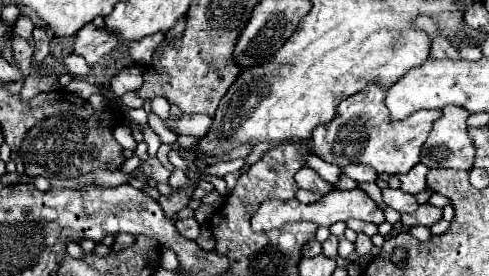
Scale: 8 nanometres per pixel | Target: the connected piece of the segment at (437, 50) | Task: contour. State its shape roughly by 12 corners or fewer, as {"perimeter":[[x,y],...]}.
{"perimeter":[[435,37],[431,47],[431,57],[435,59],[457,57],[459,53],[443,41]]}

